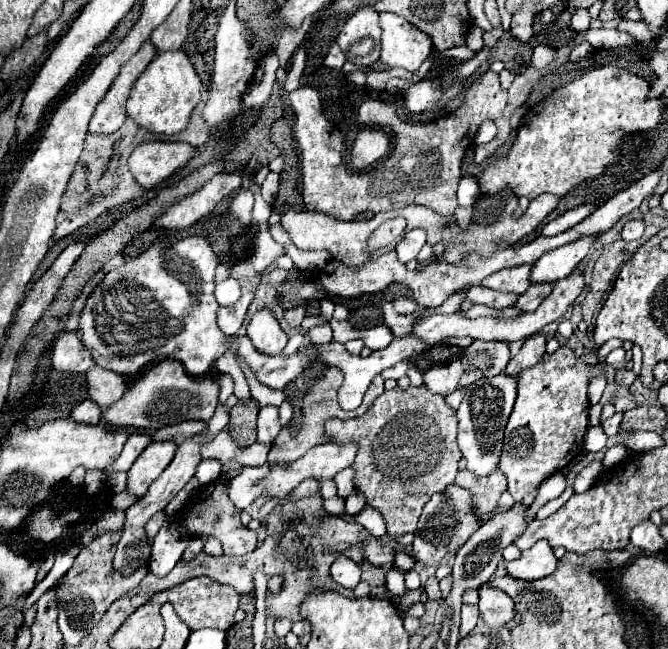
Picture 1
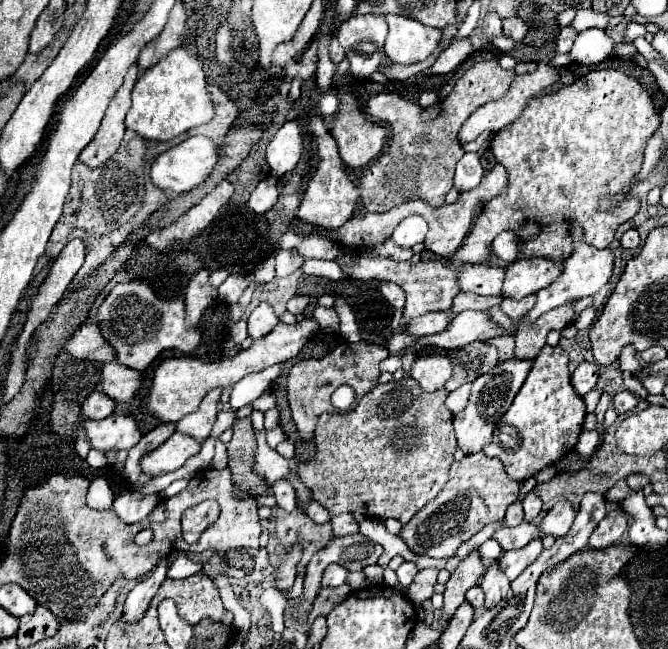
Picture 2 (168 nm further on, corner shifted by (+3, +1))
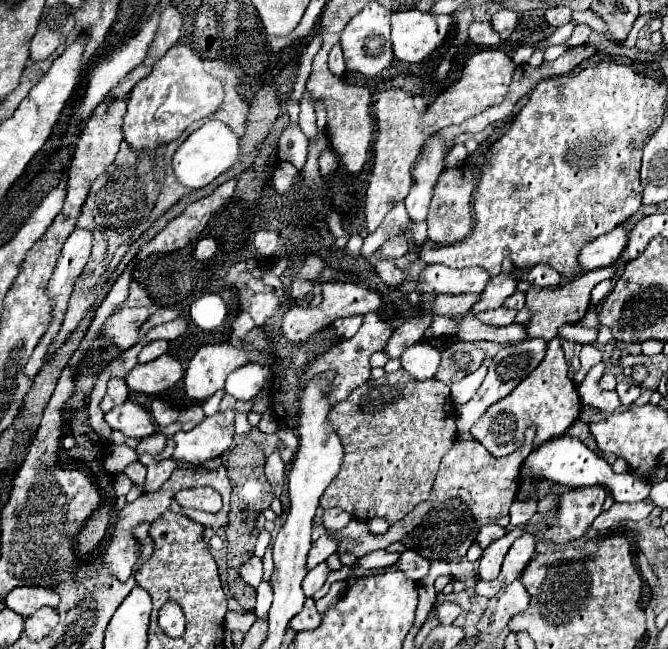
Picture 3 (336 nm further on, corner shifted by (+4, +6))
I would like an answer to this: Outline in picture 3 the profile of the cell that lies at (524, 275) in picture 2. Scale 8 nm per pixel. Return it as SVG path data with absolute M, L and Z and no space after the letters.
M499 273L497 277L491 277L489 285L479 295L477 305L473 305L473 309L469 309L469 315L477 315L481 311L489 311L489 309L501 307L503 301L515 291L517 281L519 281L517 275L507 275L507 273Z

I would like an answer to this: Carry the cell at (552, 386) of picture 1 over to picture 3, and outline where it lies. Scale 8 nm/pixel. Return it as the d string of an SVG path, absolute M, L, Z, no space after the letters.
M553 339L547 345L547 355L541 361L541 365L525 377L507 397L491 405L485 415L481 415L481 421L477 421L471 429L471 435L475 441L479 441L493 457L505 457L517 451L523 443L523 433L529 425L537 425L537 441L535 445L541 445L547 439L559 437L567 431L567 427L579 417L581 411L581 399L577 395L577 387L573 381L567 379L567 363L561 349L561 339Z

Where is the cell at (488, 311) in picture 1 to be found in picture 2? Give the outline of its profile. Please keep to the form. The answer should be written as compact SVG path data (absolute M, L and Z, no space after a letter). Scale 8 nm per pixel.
M526 296L526 298L520 298L520 300L516 300L516 298L504 298L502 304L500 304L500 308L502 308L502 312L510 320L516 320L522 314L526 314L534 306L534 302L536 302L536 296Z

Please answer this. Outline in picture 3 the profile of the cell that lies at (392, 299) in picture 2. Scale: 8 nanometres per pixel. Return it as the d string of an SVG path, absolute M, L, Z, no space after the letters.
M389 259L379 261L379 263L375 265L375 269L377 269L377 275L379 275L387 285L391 285L391 287L397 287L397 285L405 279L405 273L403 273L393 261L389 261Z

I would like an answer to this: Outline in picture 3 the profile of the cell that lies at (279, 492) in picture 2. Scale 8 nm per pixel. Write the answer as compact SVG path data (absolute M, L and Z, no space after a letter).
M271 453L267 455L267 465L265 465L265 475L267 475L267 481L271 483L273 487L273 493L279 497L283 493L283 487L285 487L285 463L283 459L279 457L279 453Z

